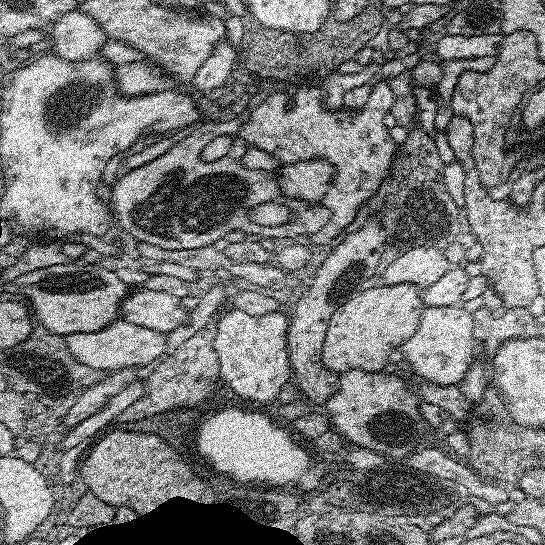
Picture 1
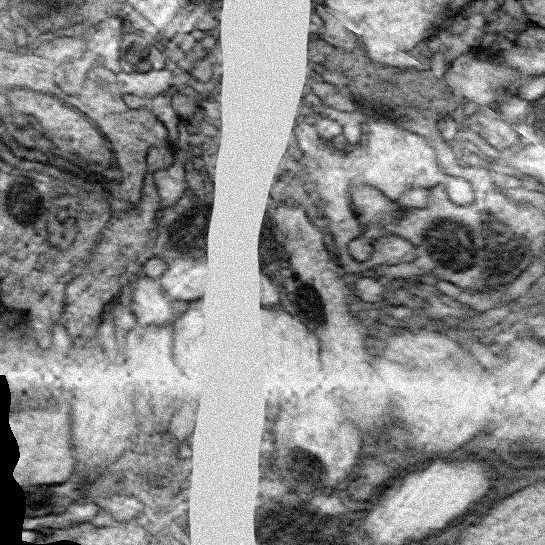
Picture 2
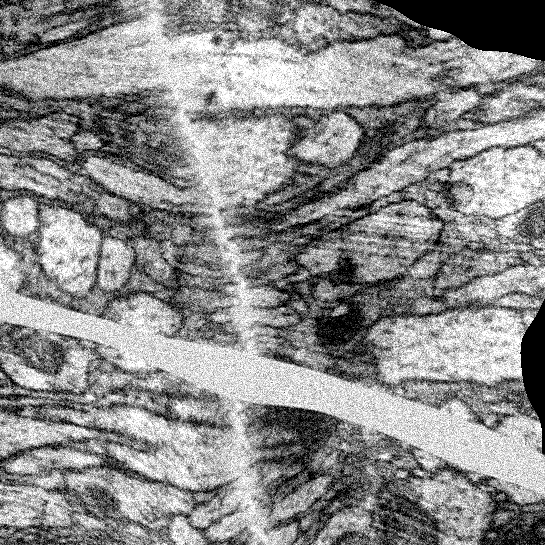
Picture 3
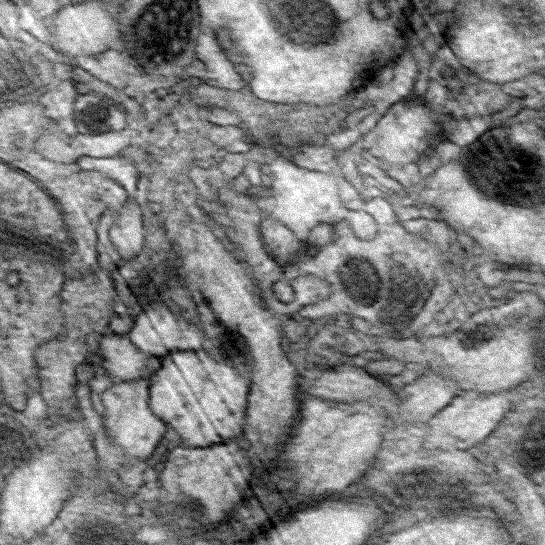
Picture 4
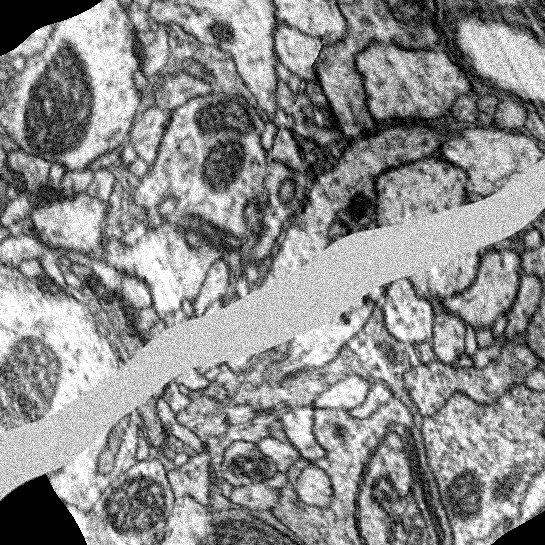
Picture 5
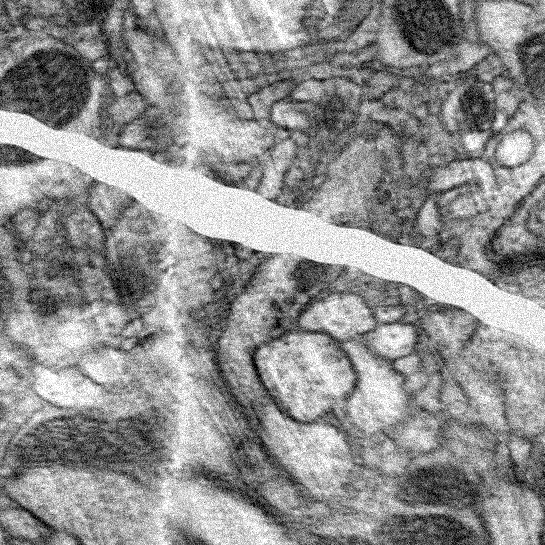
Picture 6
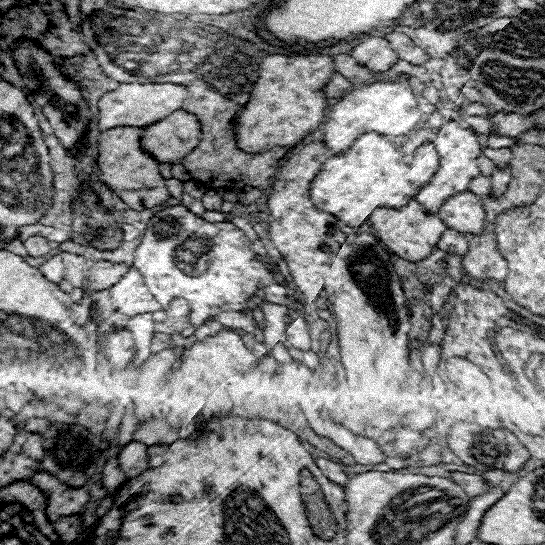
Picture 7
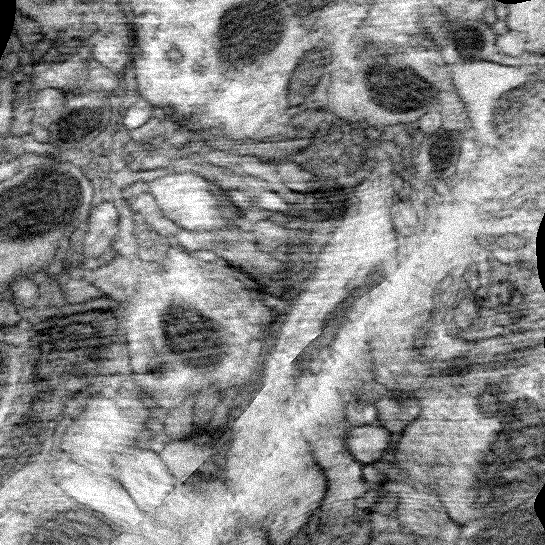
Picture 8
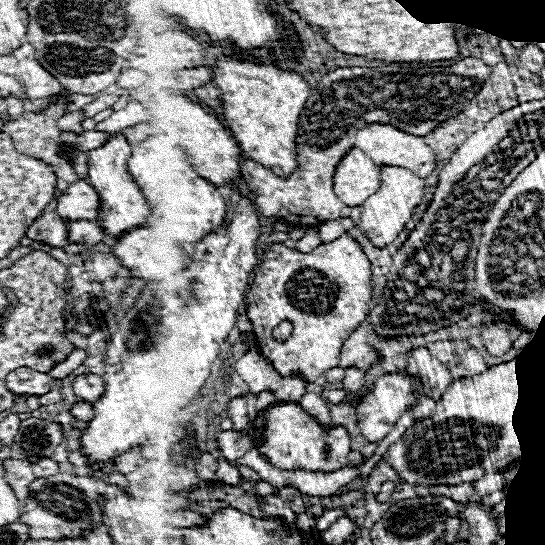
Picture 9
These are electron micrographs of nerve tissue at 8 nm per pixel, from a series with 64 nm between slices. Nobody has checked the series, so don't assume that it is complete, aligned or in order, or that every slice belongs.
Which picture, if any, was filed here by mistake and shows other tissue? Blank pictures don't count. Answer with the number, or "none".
3

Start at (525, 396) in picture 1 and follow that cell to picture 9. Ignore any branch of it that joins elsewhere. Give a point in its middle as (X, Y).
(2, 25)

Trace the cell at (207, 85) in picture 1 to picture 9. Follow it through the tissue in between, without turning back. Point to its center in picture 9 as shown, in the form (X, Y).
(378, 412)

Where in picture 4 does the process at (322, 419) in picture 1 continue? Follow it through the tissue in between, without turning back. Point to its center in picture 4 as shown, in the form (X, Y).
(252, 515)

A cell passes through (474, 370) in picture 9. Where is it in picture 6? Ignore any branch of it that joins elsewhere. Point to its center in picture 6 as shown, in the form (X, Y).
(24, 221)

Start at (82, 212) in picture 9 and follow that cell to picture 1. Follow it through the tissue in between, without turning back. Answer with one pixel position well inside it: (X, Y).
(445, 291)

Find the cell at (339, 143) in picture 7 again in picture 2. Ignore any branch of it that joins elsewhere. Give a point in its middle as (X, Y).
(315, 444)

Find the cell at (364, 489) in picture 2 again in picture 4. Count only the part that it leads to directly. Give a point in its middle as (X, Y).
(229, 533)

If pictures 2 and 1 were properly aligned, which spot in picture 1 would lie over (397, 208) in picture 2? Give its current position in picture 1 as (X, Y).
(283, 172)

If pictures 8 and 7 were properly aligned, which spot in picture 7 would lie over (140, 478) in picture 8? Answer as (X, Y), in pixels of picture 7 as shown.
(176, 133)

